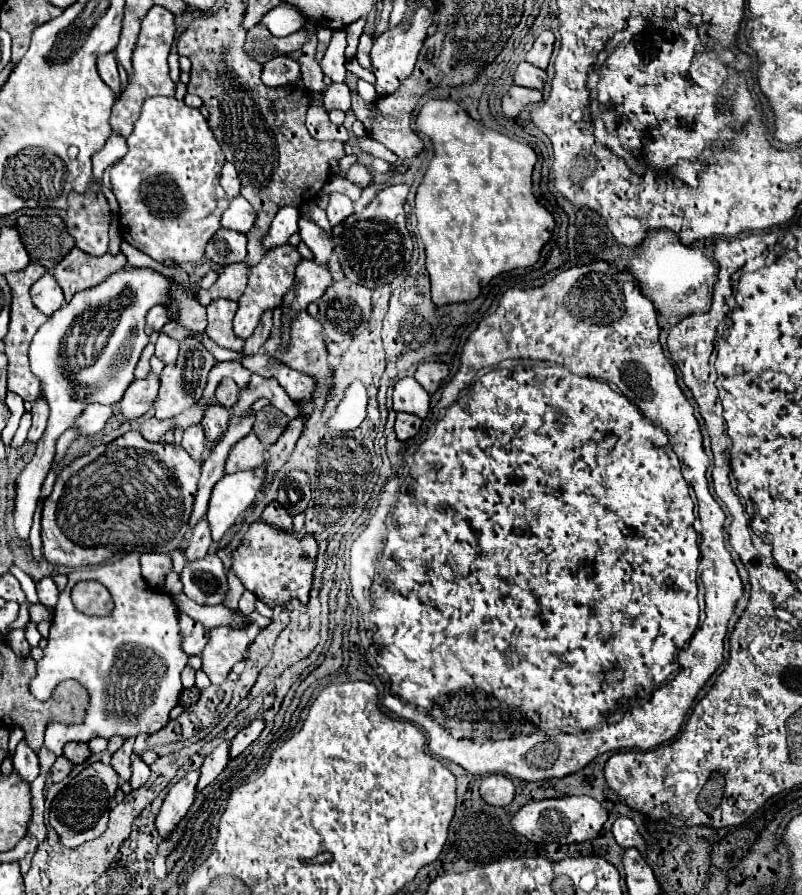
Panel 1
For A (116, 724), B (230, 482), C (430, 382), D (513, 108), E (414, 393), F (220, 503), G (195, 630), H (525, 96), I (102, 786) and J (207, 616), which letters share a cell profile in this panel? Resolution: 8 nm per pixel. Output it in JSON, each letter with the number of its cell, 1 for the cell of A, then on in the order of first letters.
{"A":1,"B":2,"C":3,"D":4,"E":5,"F":2,"G":6,"H":4,"I":7,"J":8}

